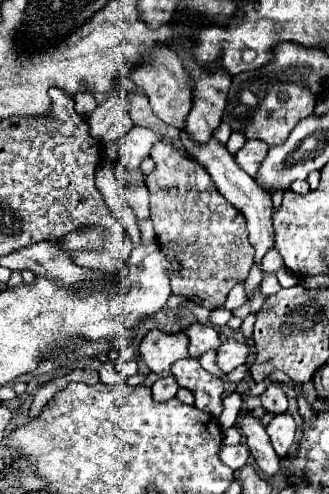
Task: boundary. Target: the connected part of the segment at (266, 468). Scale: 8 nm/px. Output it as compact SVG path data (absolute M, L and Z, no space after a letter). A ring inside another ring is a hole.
M245 411L243 415L239 415L239 425L243 429L243 433L247 435L247 447L249 453L255 461L255 465L259 467L259 471L265 477L273 477L279 471L279 457L275 453L275 449L271 449L271 441L267 437L265 427L259 423L259 419L251 417L249 411Z

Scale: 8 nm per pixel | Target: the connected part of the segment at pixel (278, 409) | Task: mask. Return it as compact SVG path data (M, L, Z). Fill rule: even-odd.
M271 383L267 387L267 391L261 395L261 405L267 413L273 413L273 415L287 411L287 397L279 383Z

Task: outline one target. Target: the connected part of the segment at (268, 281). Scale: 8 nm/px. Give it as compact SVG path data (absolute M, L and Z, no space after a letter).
M181 131L181 141L183 141L183 145L185 145L185 149L191 153L191 155L195 155L197 157L197 161L207 169L207 173L211 175L211 179L215 181L215 185L217 185L217 189L219 189L219 193L237 209L237 211L241 211L243 213L243 217L247 219L247 229L249 229L249 241L251 241L251 245L253 245L253 249L255 249L255 257L253 257L253 263L261 269L261 273L263 273L263 279L261 279L261 285L259 285L259 293L261 295L273 295L273 293L277 293L279 289L281 289L281 285L279 285L279 281L277 281L277 277L273 275L273 273L265 273L263 271L263 257L265 257L265 253L269 251L269 249L273 249L273 245L275 245L275 241L273 241L273 225L271 225L271 215L273 215L273 203L271 203L271 195L269 193L263 193L263 189L247 175L247 173L243 173L243 169L239 169L239 165L235 165L235 159L229 155L229 151L225 149L225 145L221 145L219 141L215 141L215 139L211 139L207 145L197 145L197 143L193 143L189 137L187 137L187 133L185 131Z

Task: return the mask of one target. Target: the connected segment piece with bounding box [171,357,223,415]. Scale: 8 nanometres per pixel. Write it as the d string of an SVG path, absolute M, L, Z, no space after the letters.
M189 357L189 359L177 361L171 367L171 375L177 379L179 387L193 391L197 409L203 409L205 413L211 413L211 415L221 415L221 411L223 411L223 403L221 403L223 381L219 377L213 377L211 373L207 373L199 365L197 359Z

